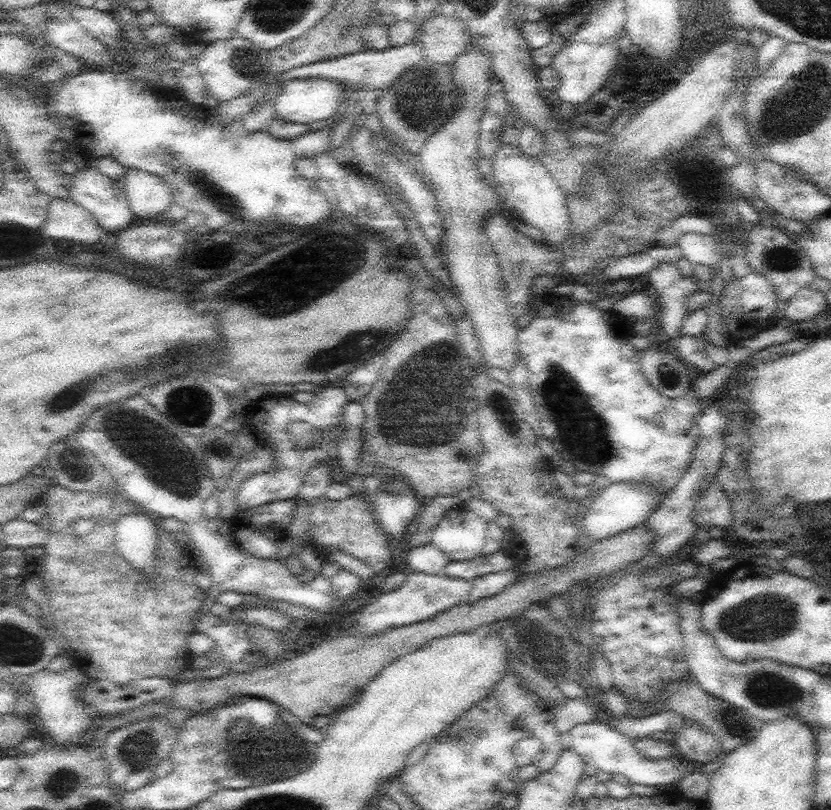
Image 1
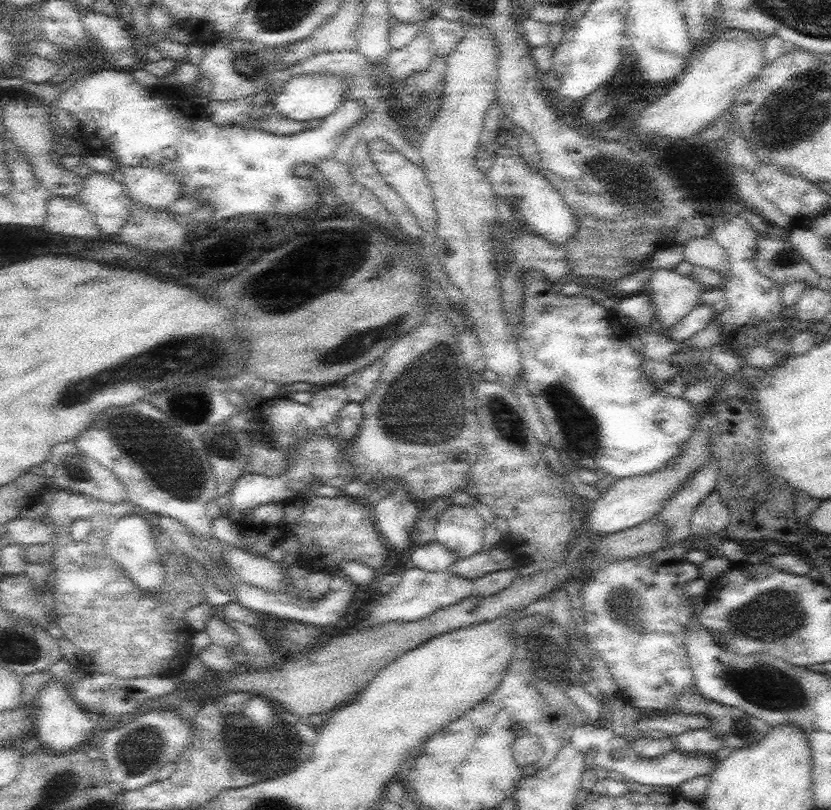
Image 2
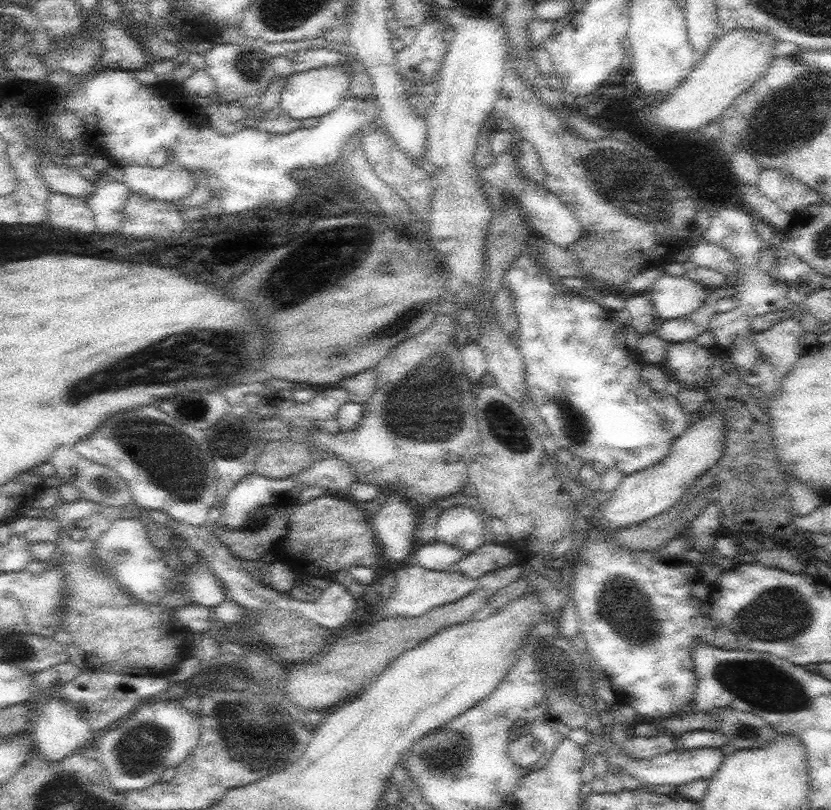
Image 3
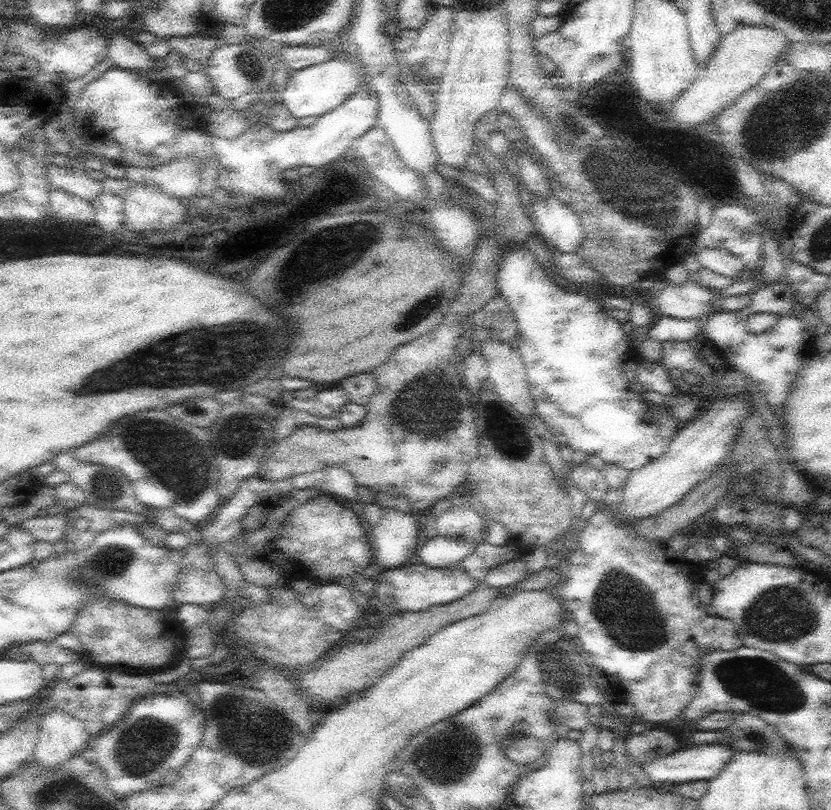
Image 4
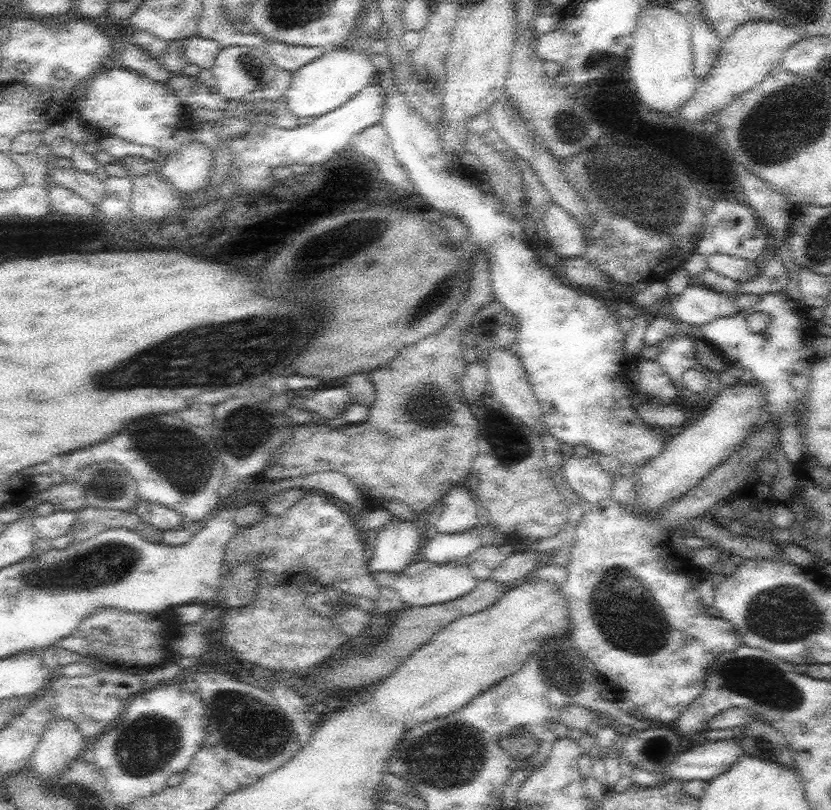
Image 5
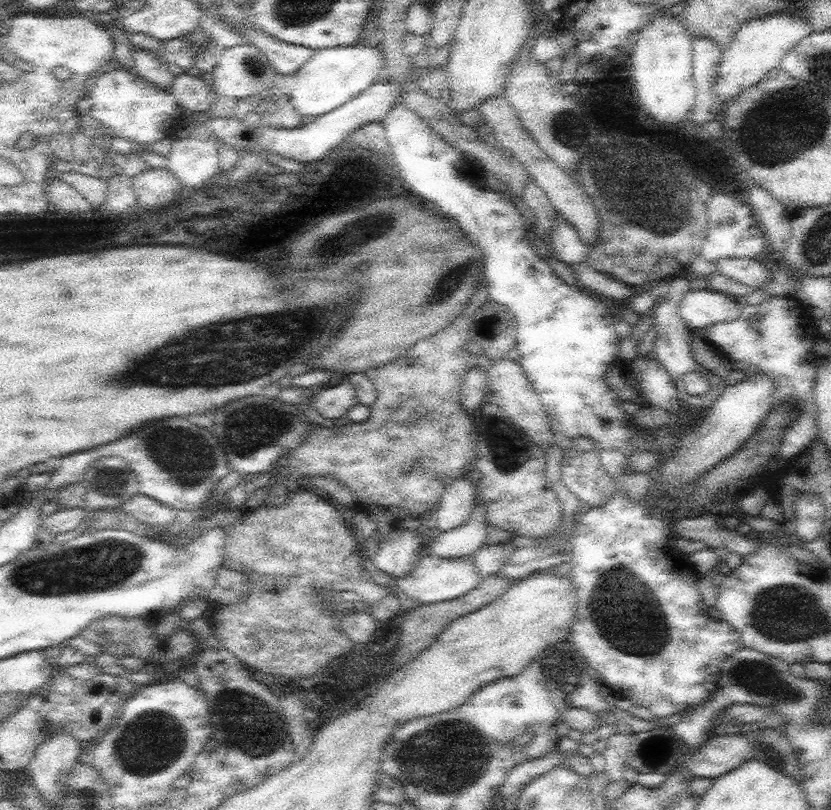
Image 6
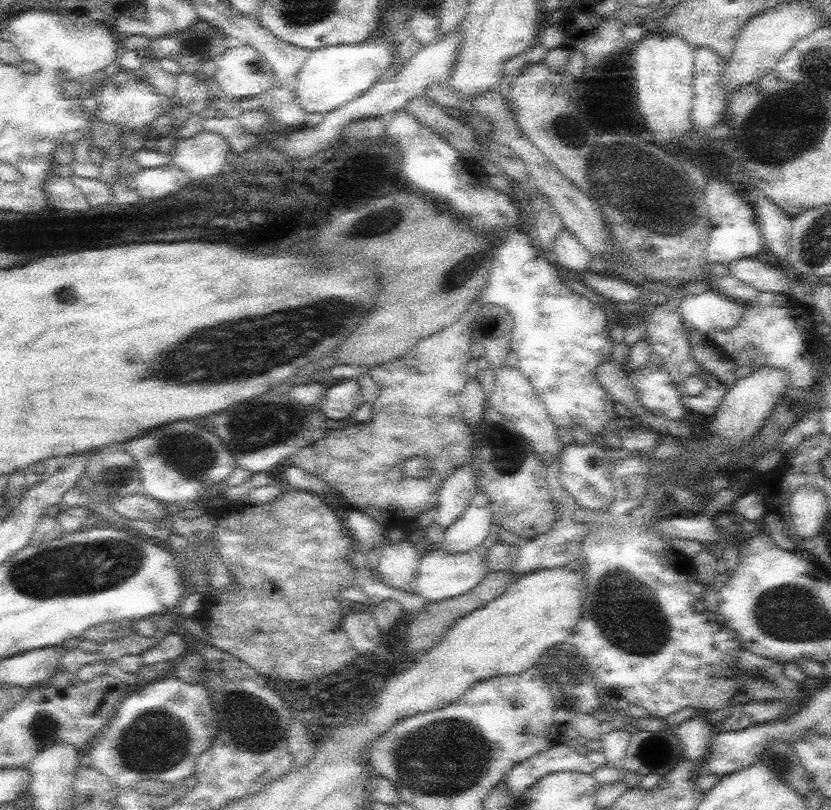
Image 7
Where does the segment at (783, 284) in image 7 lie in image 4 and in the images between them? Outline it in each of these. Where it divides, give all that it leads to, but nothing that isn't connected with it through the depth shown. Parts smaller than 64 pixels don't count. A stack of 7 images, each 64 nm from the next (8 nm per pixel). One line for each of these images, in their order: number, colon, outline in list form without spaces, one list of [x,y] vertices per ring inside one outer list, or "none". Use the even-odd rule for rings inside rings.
4: [[[709,246],[709,248],[703,248],[699,252],[693,252],[693,256],[695,256],[695,262],[701,264],[701,268],[707,268],[715,274],[729,278],[729,280],[745,270],[743,264],[741,264],[741,258],[737,258],[731,252],[721,250],[721,248]]]
5: [[[711,254],[709,258],[705,258],[705,266],[707,270],[713,270],[725,278],[735,280],[737,284],[759,278],[757,264],[749,264],[745,258],[737,258],[729,254]]]
6: [[[717,258],[711,262],[713,268],[727,276],[727,278],[733,278],[735,282],[739,284],[745,284],[745,286],[753,286],[753,288],[759,288],[767,282],[767,268],[755,260],[747,260],[747,258]]]

